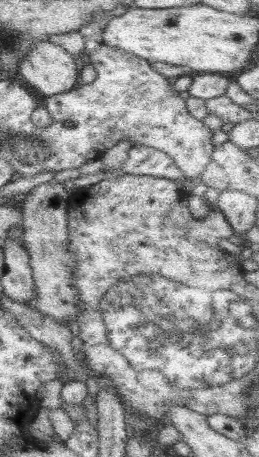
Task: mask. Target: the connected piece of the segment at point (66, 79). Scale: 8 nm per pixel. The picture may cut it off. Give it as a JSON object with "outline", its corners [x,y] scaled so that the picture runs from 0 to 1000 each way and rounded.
{"outline":[[[147,90],[85,127],[66,155],[108,184],[181,214],[301,188],[301,144],[255,109],[193,90]]]}

